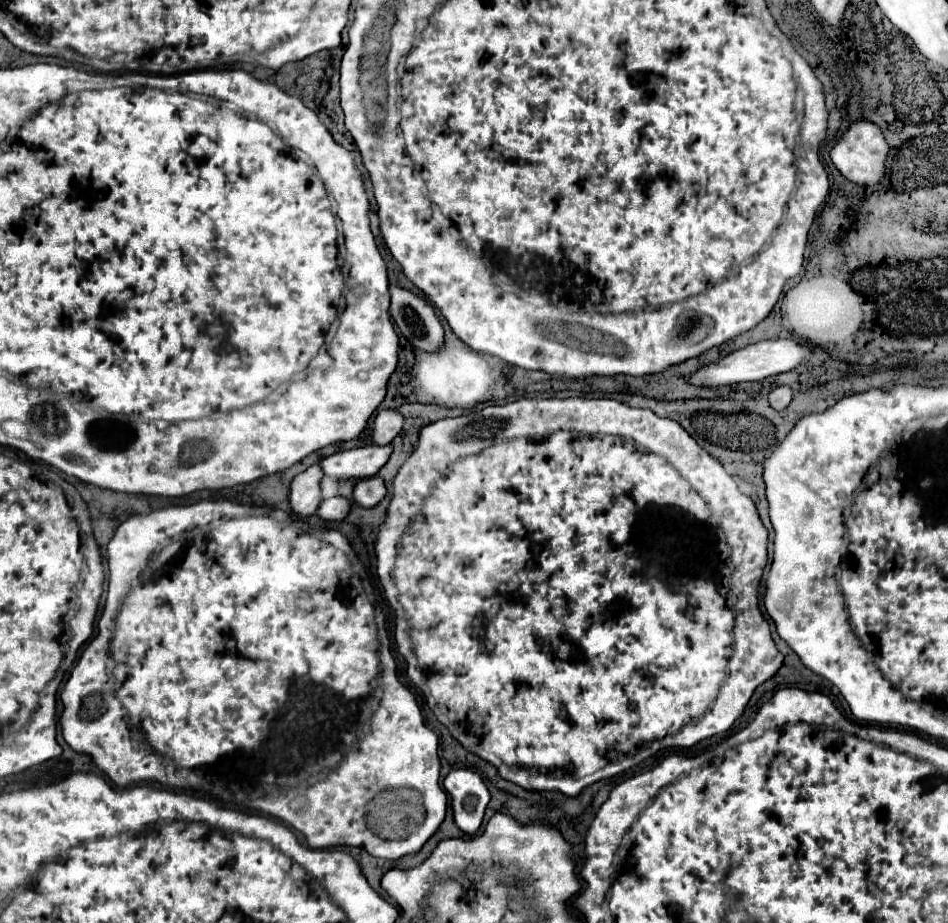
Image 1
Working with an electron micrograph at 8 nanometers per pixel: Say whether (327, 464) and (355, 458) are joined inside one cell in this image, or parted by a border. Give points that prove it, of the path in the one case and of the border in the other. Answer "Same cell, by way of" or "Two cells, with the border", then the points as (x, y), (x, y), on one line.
Same cell, by way of (336, 470)

